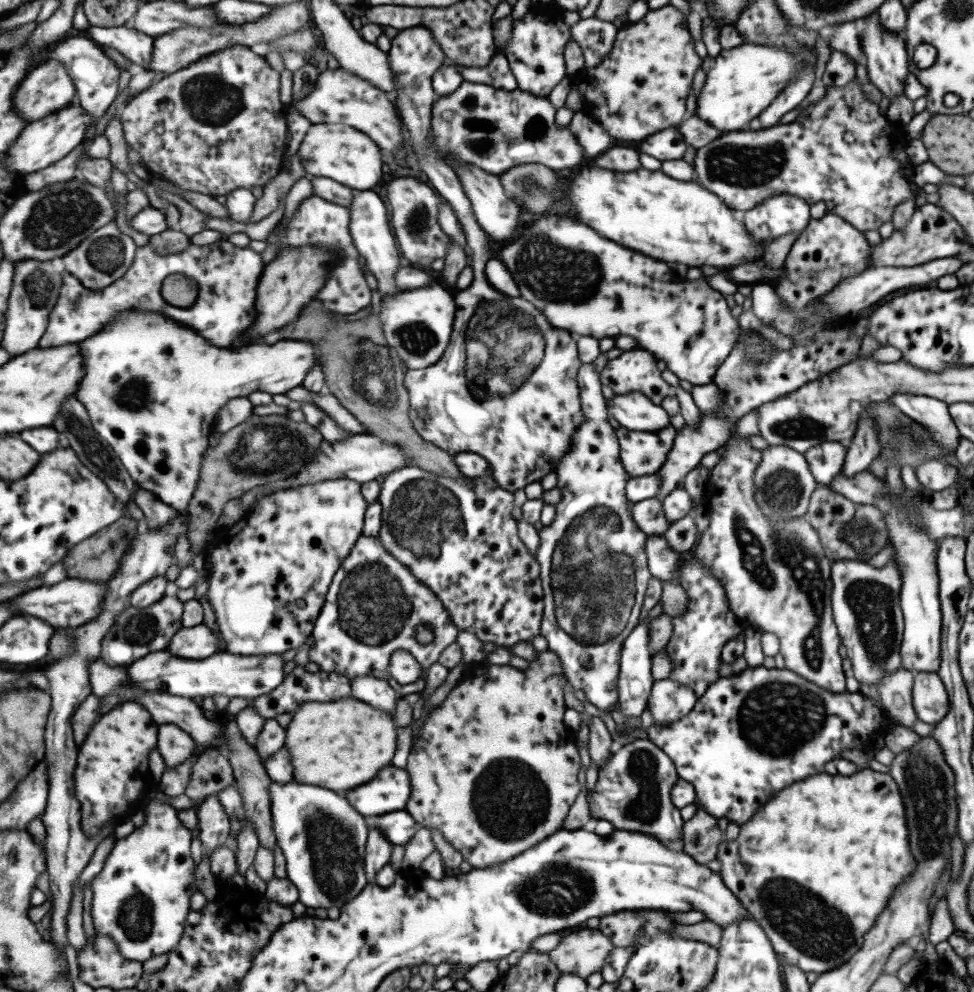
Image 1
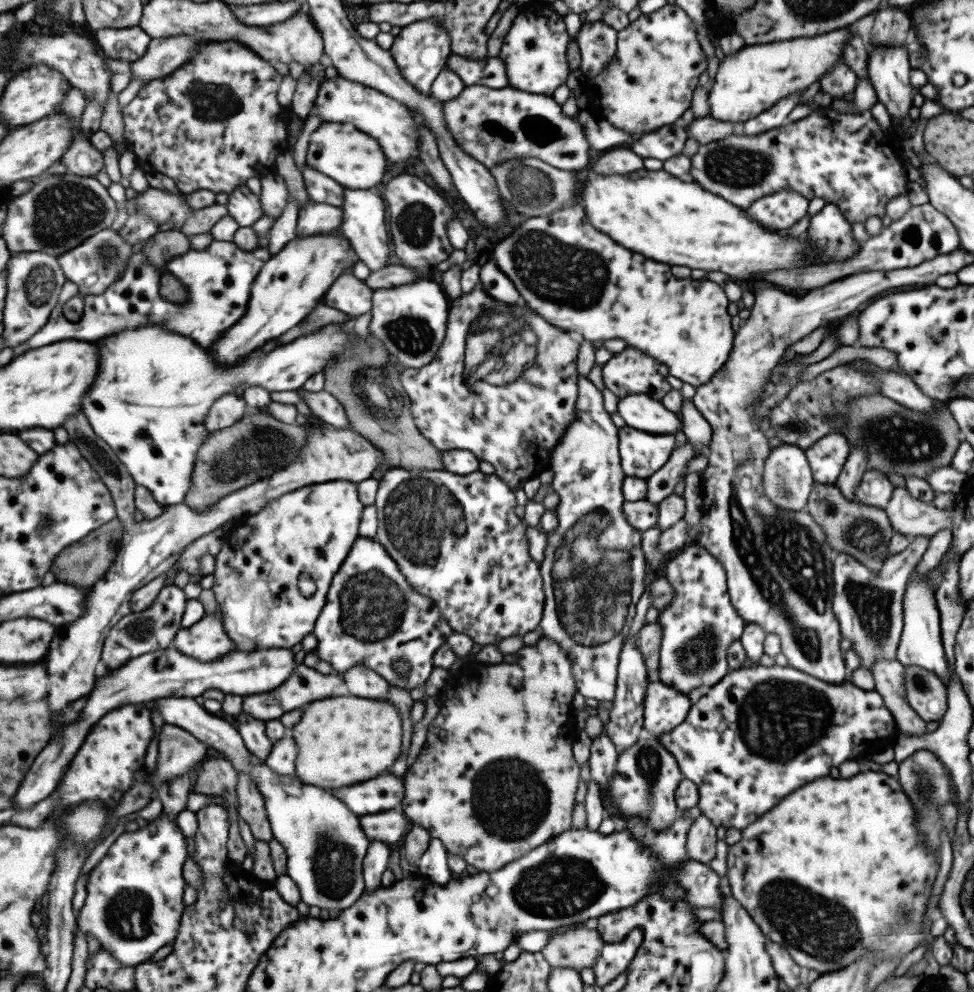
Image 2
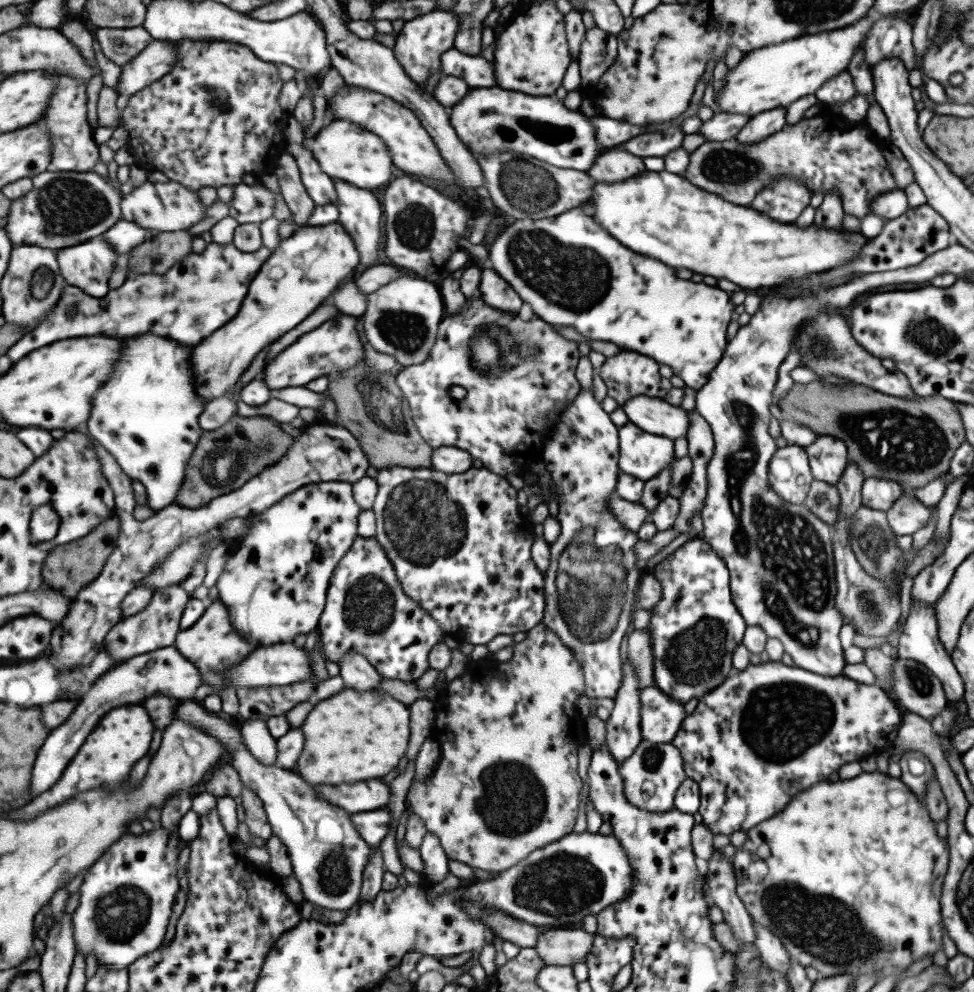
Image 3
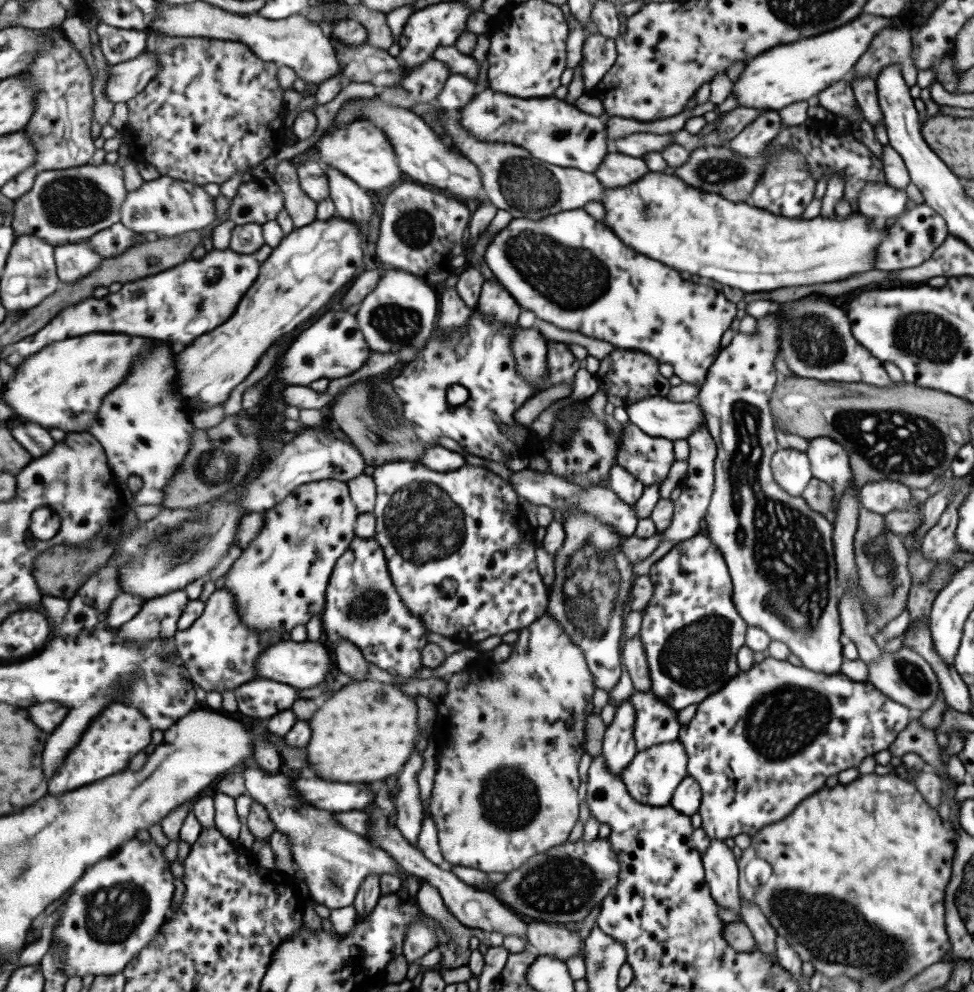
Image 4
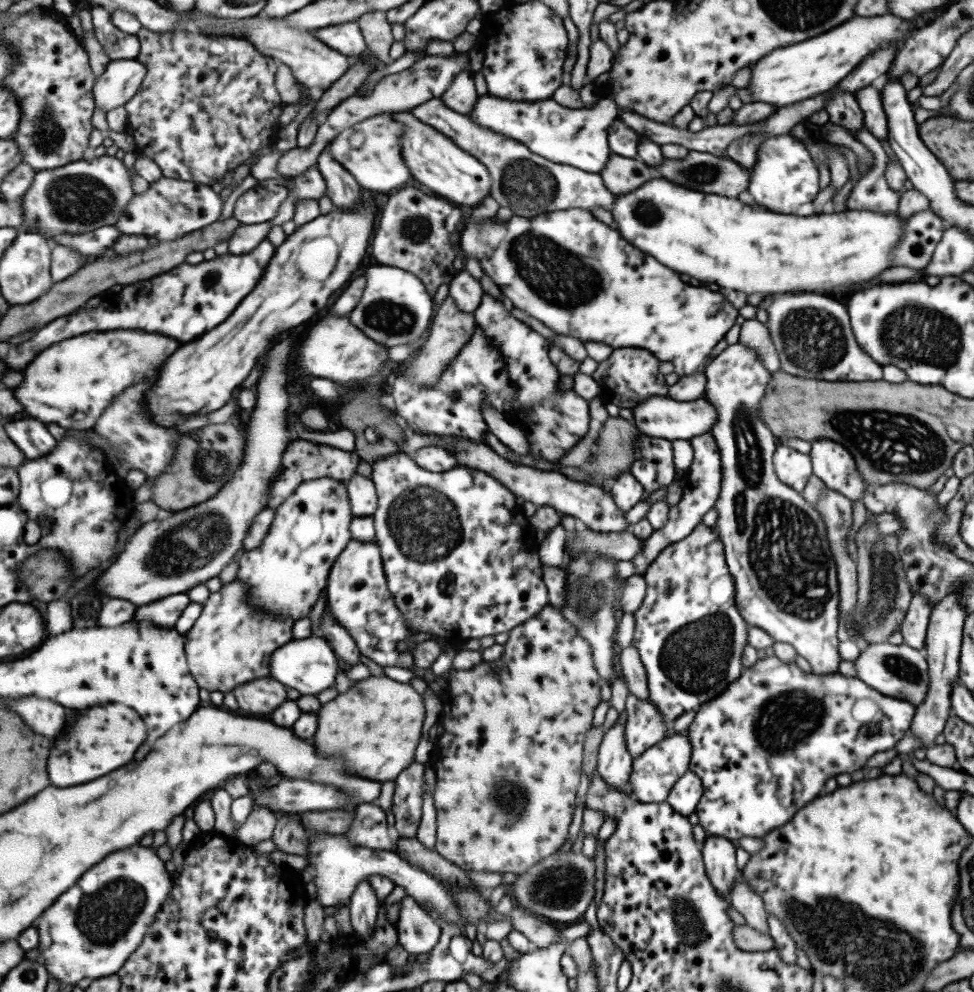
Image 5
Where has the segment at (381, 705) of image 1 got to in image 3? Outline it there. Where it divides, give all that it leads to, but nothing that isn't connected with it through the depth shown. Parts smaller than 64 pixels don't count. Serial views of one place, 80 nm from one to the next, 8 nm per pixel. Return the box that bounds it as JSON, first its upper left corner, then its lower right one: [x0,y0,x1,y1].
[339,651,383,692]

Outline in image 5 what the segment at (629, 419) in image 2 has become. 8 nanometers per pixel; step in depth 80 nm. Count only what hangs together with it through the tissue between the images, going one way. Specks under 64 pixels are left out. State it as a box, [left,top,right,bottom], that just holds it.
[631,396,718,440]

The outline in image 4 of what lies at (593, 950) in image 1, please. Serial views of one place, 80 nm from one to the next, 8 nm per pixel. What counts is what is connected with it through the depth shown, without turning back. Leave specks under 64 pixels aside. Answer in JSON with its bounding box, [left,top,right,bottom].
[519,917,583,962]

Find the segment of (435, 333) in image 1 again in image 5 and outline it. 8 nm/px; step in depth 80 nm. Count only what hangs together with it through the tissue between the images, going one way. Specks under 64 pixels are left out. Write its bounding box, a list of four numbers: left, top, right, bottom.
[350,262,433,350]

